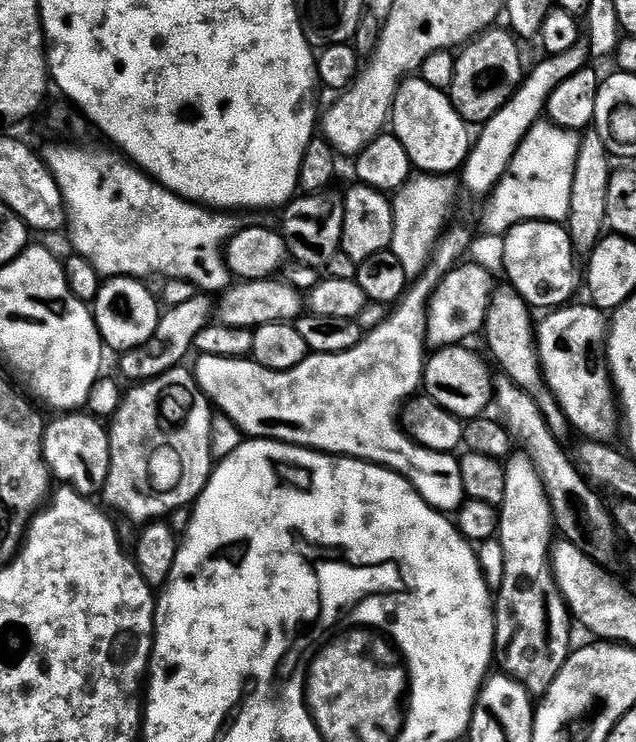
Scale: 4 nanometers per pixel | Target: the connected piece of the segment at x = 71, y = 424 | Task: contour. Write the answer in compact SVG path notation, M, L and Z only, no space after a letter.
M84 410L65 411L54 416L44 429L44 463L48 465L49 473L85 494L92 494L95 488L103 489L108 483L110 470L108 428Z

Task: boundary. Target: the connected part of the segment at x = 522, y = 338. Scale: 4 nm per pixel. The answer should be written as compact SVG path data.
M510 286L503 287L497 287L493 291L492 301L488 307L488 317L483 326L483 331L488 332L488 344L495 358L505 367L502 368L503 373L514 378L531 393L538 402L552 433L558 437L563 437L564 431L569 431L570 423L564 417L560 403L554 398L548 385L544 383L544 374L540 371L540 354L536 350L534 320L532 324L533 309Z

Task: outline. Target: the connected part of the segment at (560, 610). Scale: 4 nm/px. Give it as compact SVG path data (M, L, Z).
M512 454L504 464L506 474L506 494L498 506L500 513L500 530L498 539L502 546L502 554L506 557L506 571L502 577L502 586L495 589L494 607L496 610L496 643L508 647L508 660L512 664L521 664L528 671L526 683L533 693L543 694L554 682L558 670L562 670L573 651L572 628L568 605L560 595L560 587L552 573L552 557L554 521L552 504L544 489L540 471L534 466L529 456Z

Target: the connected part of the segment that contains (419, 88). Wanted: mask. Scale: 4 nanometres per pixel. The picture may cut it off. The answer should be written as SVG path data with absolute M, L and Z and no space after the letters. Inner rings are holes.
M408 78L396 91L392 103L390 132L400 139L402 146L406 146L406 154L413 169L424 174L459 173L474 143L473 133L468 131L468 121L462 118L445 89L430 86L430 82L419 78Z

